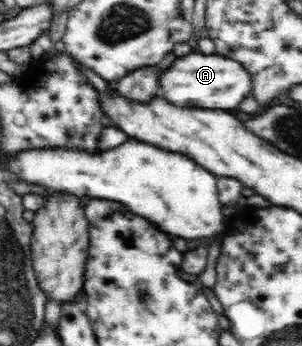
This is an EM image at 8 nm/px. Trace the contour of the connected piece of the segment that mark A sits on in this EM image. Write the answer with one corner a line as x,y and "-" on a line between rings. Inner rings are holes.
199,51
176,58
168,68
159,71
158,83
160,83
160,93
163,94
164,98
168,98
168,101
174,103
174,105
210,107
210,109
232,110
232,112
237,112
240,103
244,101
244,98
246,98
246,96
250,94
250,90
252,90
250,74
244,70
244,66
242,66
240,61
216,53
206,55

